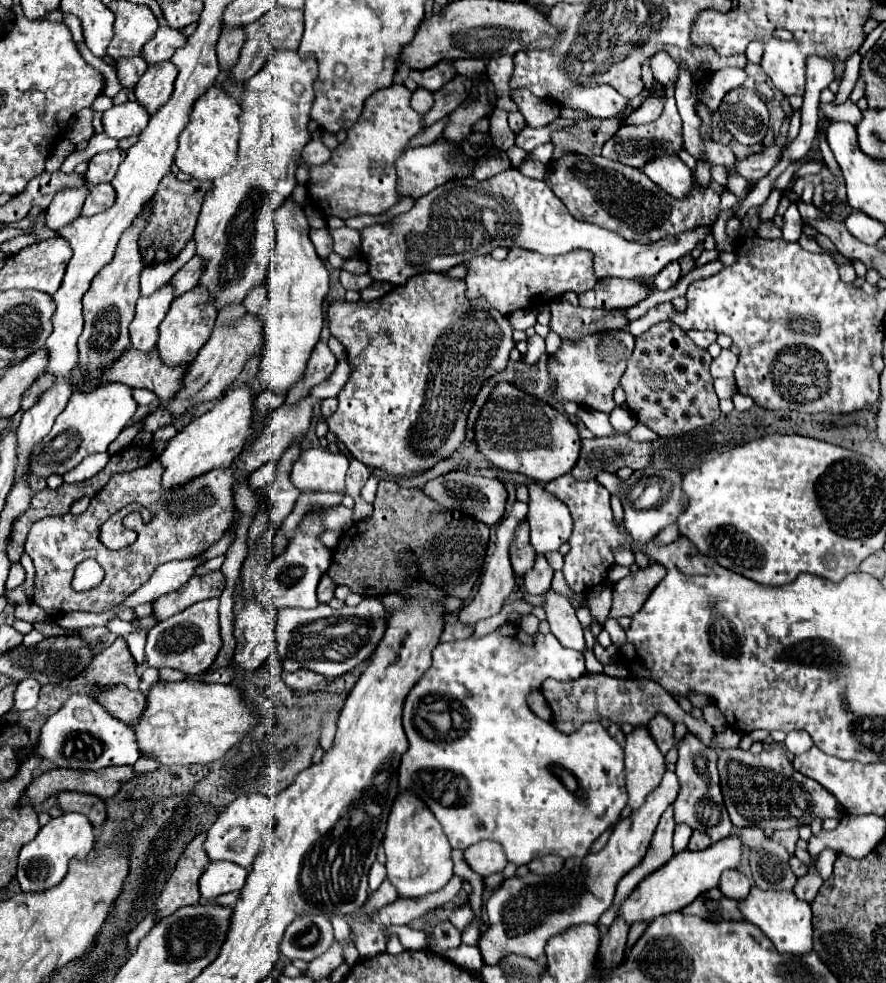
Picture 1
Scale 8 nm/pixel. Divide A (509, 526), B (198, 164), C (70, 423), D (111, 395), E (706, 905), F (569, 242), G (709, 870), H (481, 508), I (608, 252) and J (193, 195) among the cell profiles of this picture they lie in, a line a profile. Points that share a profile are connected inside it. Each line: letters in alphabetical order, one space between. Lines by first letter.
A
B
C D
E
F I
G
H
J

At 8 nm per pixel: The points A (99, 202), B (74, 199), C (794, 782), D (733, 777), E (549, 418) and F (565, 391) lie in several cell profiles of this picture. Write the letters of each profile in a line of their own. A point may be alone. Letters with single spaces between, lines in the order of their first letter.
A
B
C D
E
F

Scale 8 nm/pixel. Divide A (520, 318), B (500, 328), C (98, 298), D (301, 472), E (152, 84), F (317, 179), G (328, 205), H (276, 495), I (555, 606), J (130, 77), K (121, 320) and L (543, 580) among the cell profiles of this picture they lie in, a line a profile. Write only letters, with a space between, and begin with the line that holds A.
A
B
C K
D
E
F G
H
I
J
L

